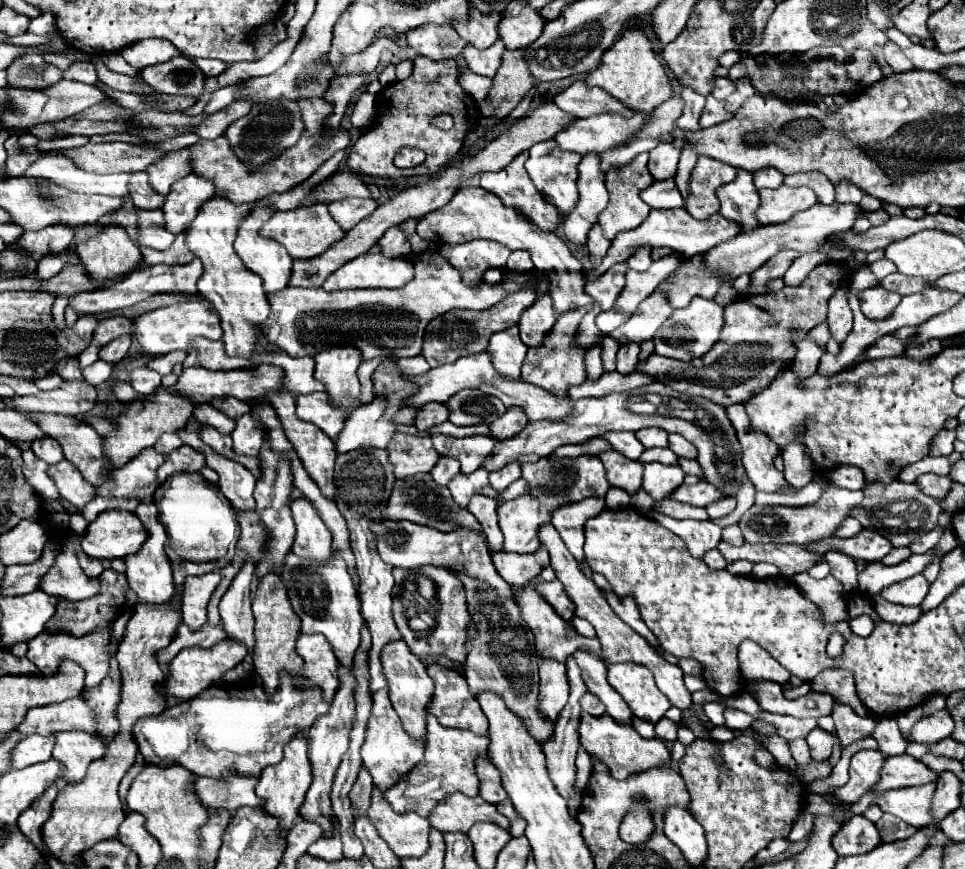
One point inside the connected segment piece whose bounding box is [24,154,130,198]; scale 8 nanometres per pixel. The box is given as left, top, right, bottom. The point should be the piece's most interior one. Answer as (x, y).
(58, 168)

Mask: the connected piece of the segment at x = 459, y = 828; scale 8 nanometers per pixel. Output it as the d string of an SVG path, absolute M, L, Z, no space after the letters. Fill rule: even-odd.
M454 794L442 800L438 808L428 816L432 828L440 832L468 832L478 822L492 822L510 832L510 822L506 816L502 816L494 804L488 804L480 796L462 796Z

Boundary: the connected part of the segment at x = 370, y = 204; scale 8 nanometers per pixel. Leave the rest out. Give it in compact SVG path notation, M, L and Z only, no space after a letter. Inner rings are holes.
M344 198L338 202L330 202L328 210L332 218L340 224L342 230L354 228L362 218L370 216L376 210L376 200L372 198Z

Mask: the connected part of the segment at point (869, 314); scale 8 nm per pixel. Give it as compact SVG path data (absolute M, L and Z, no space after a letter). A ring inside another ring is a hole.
M882 286L862 290L858 298L860 298L860 310L870 320L884 320L886 316L890 316L894 312L894 308L898 306L898 300L900 300L898 294L888 292Z

